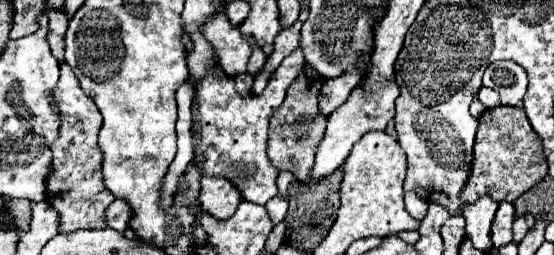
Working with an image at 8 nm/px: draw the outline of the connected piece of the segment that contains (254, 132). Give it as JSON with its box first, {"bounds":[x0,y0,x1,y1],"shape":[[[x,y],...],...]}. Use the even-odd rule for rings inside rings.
{"bounds":[193,46,305,204],"shape":[[[297,46],[273,72],[265,90],[261,94],[241,96],[235,90],[233,76],[225,70],[211,68],[211,72],[201,80],[197,94],[193,98],[193,138],[199,136],[195,144],[195,160],[201,162],[203,176],[221,176],[227,178],[235,188],[239,188],[243,200],[253,204],[267,204],[277,194],[277,176],[279,170],[267,158],[267,136],[269,136],[269,118],[275,108],[285,100],[289,84],[301,74],[305,64],[303,50]]]}

